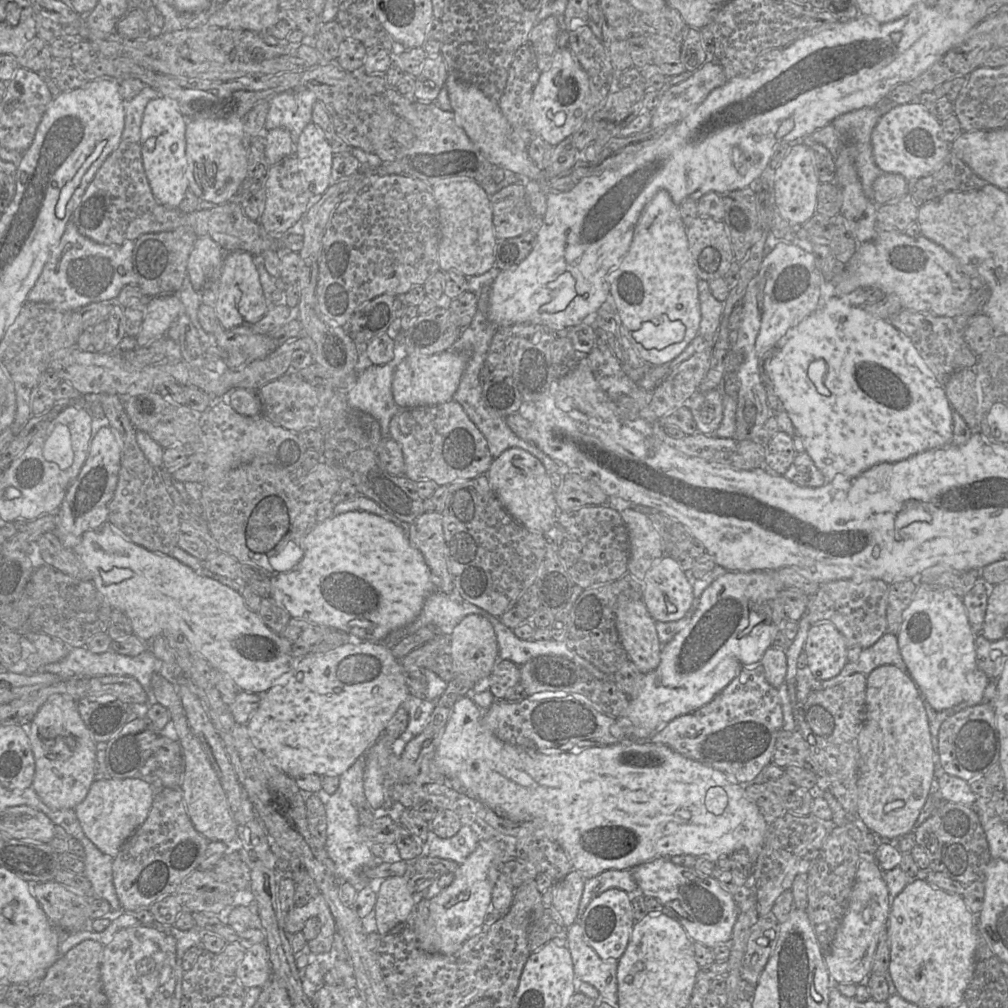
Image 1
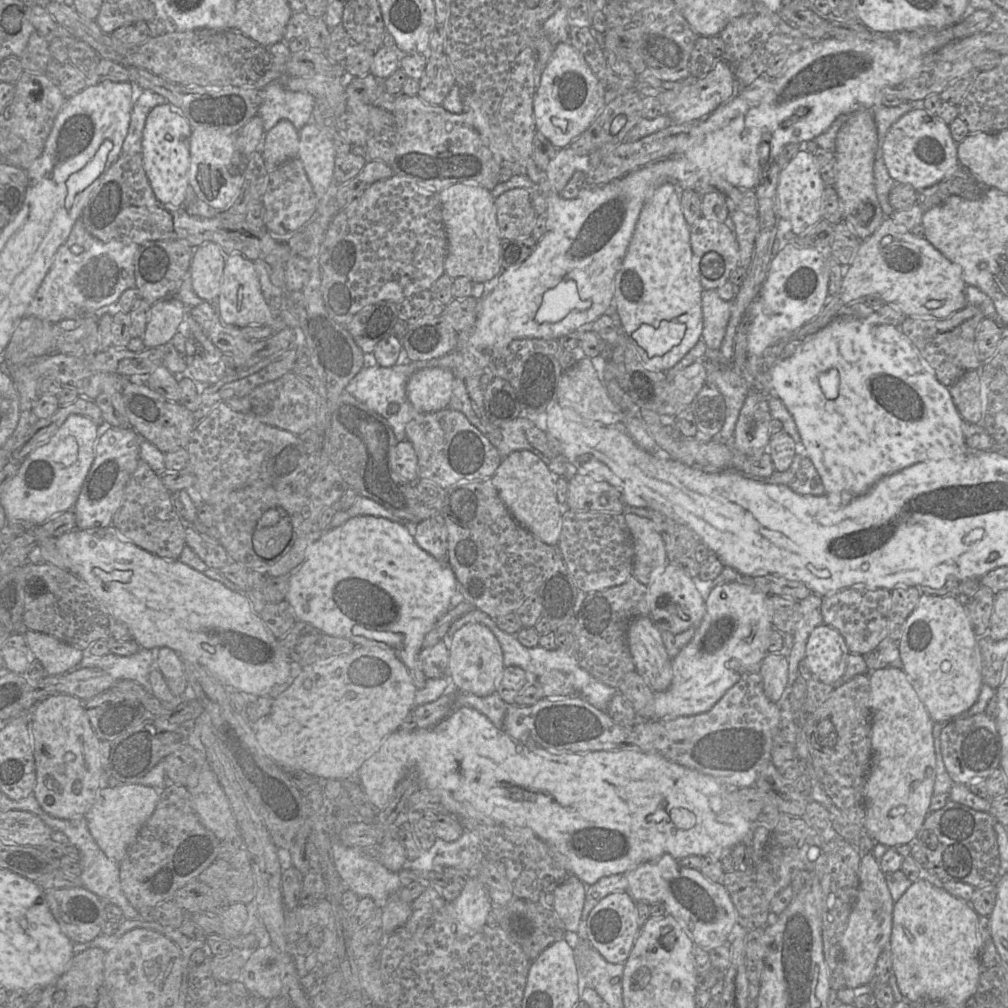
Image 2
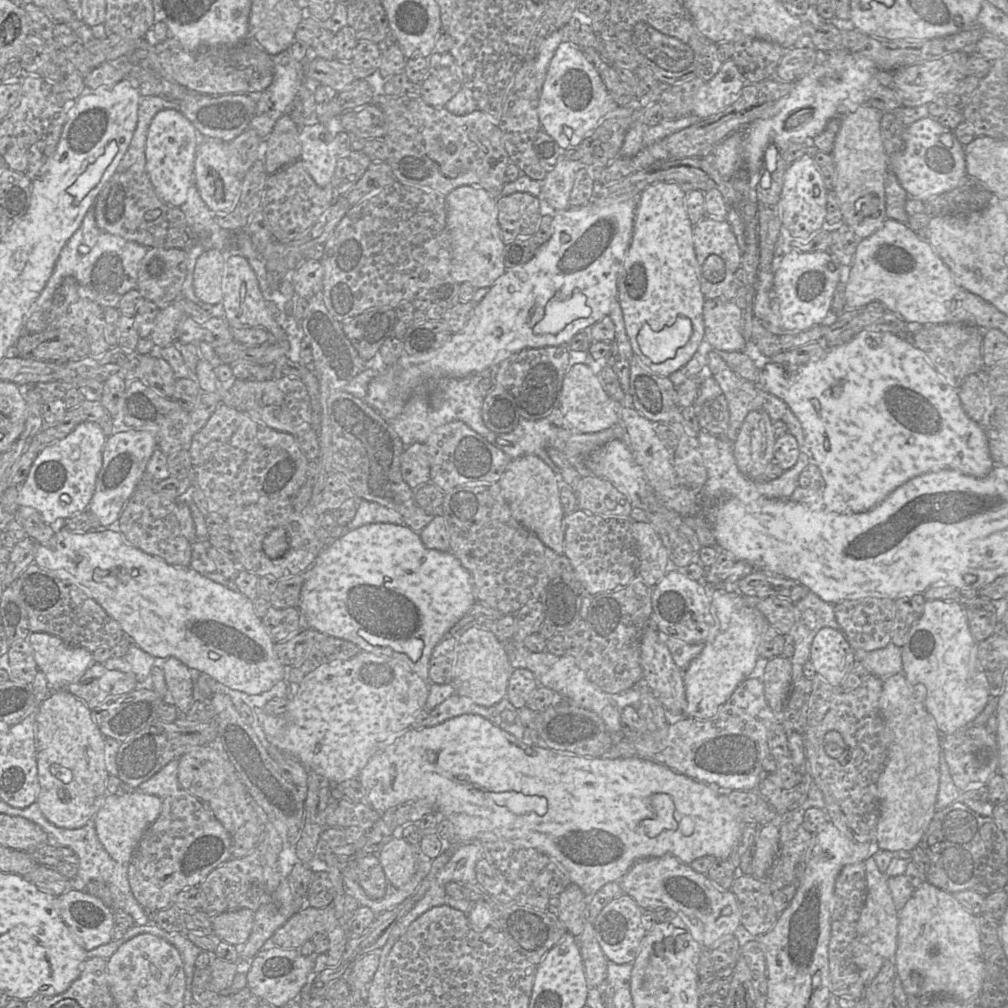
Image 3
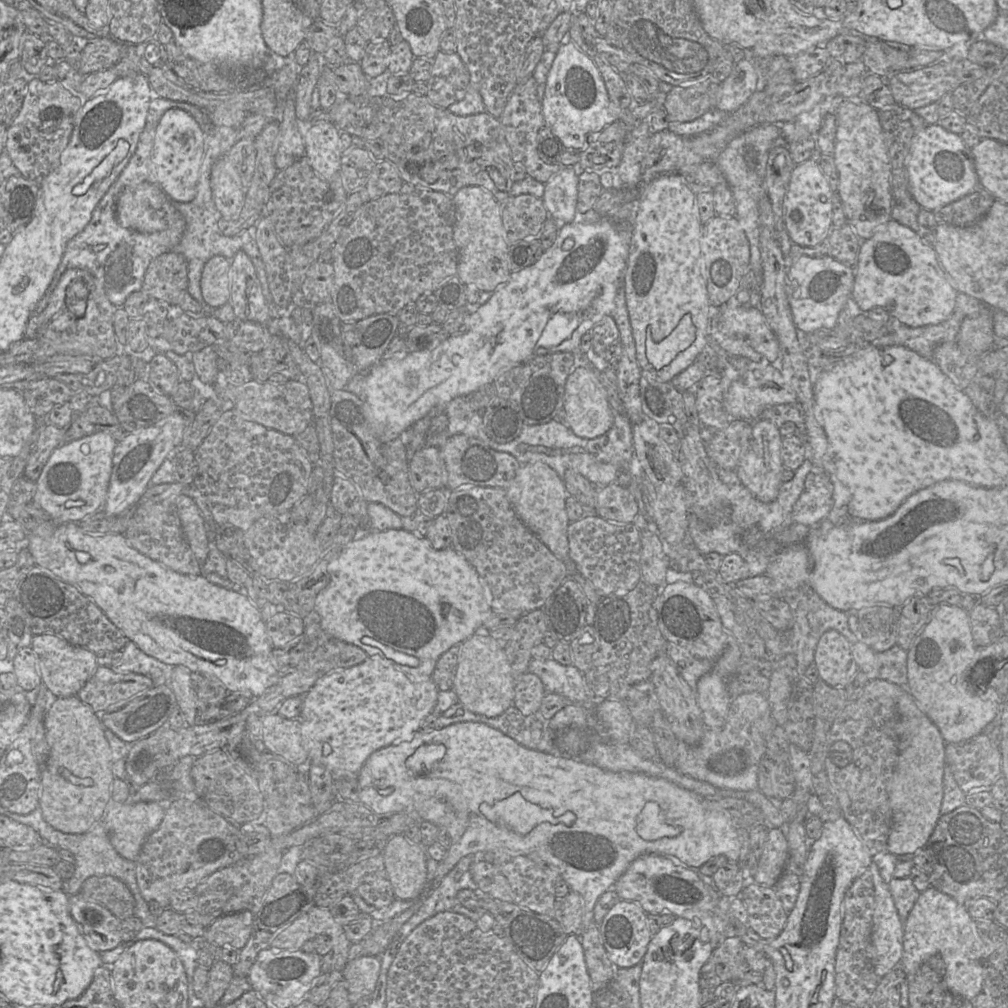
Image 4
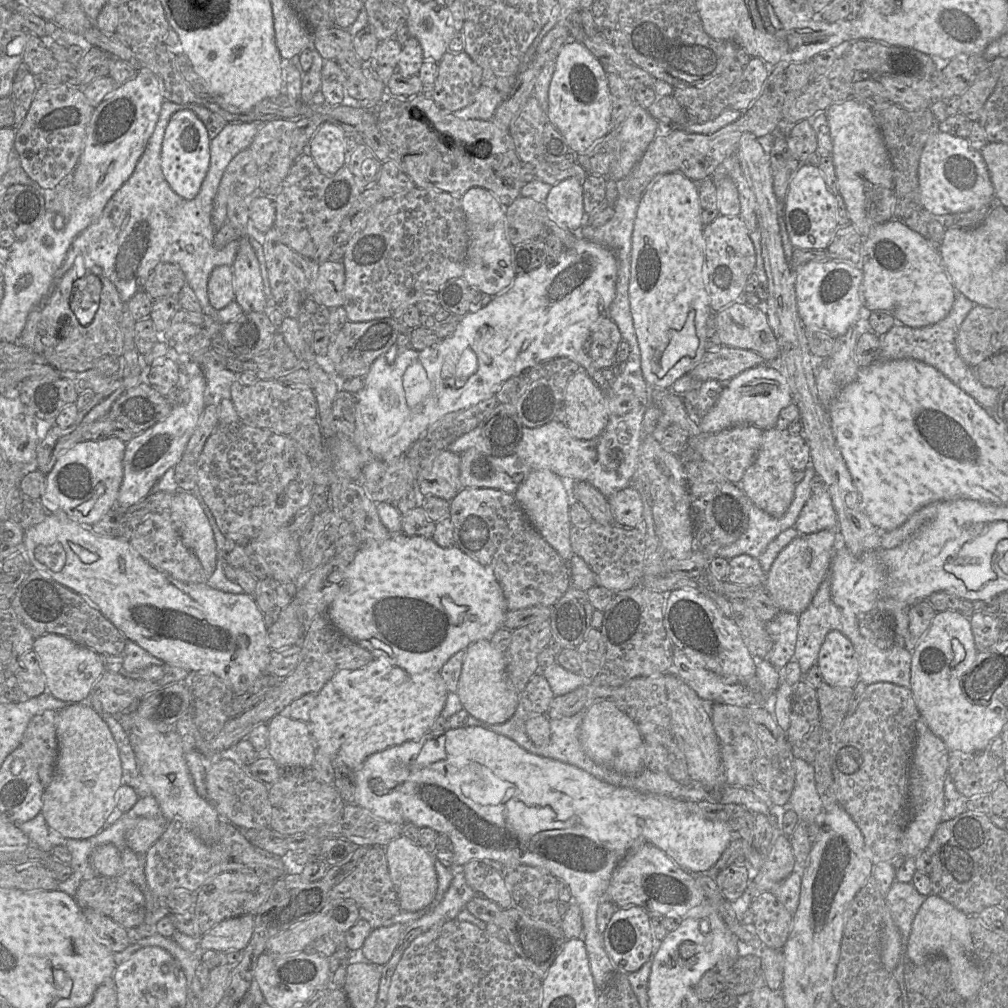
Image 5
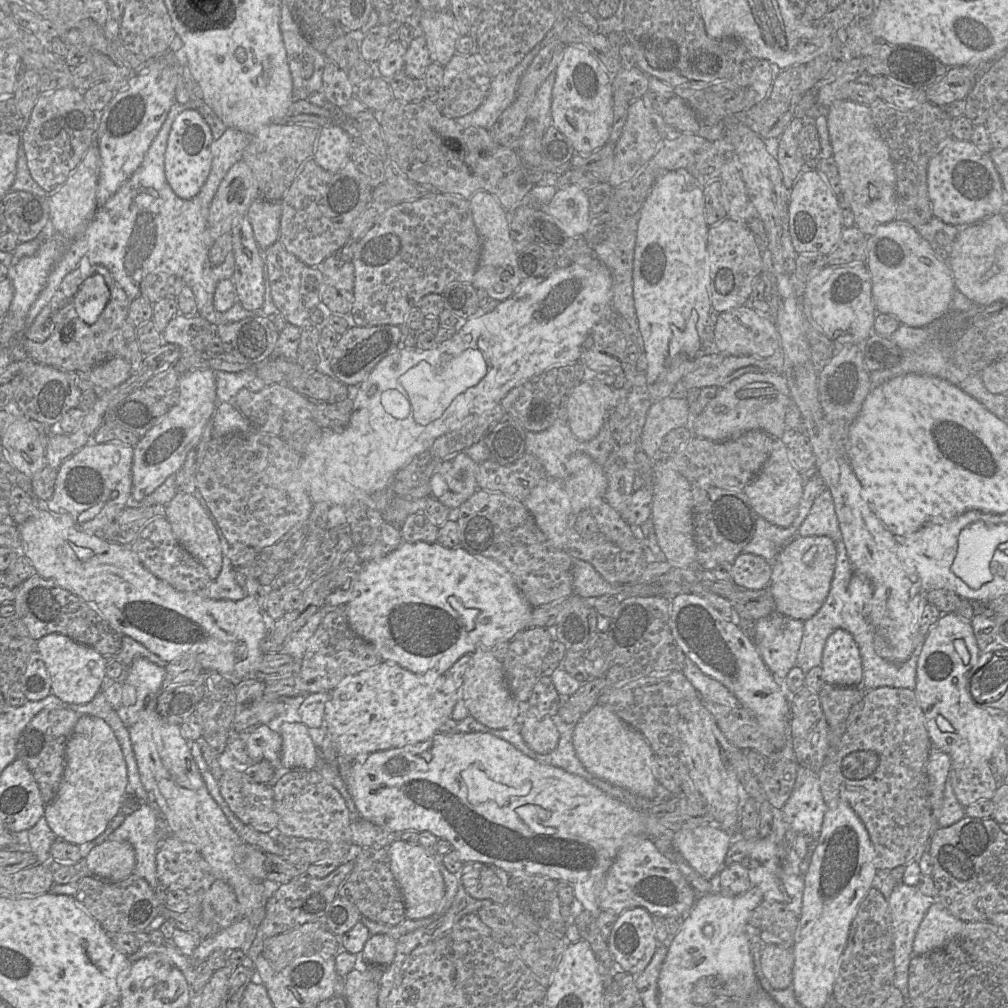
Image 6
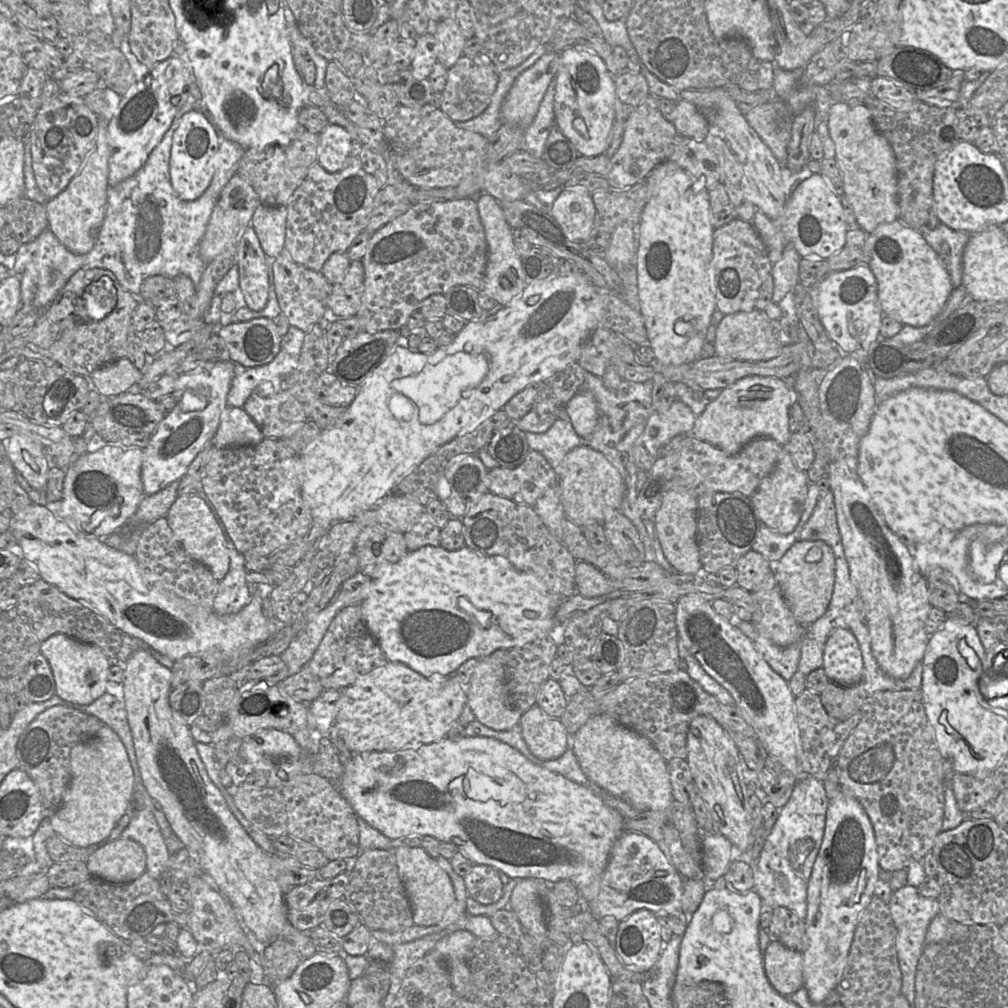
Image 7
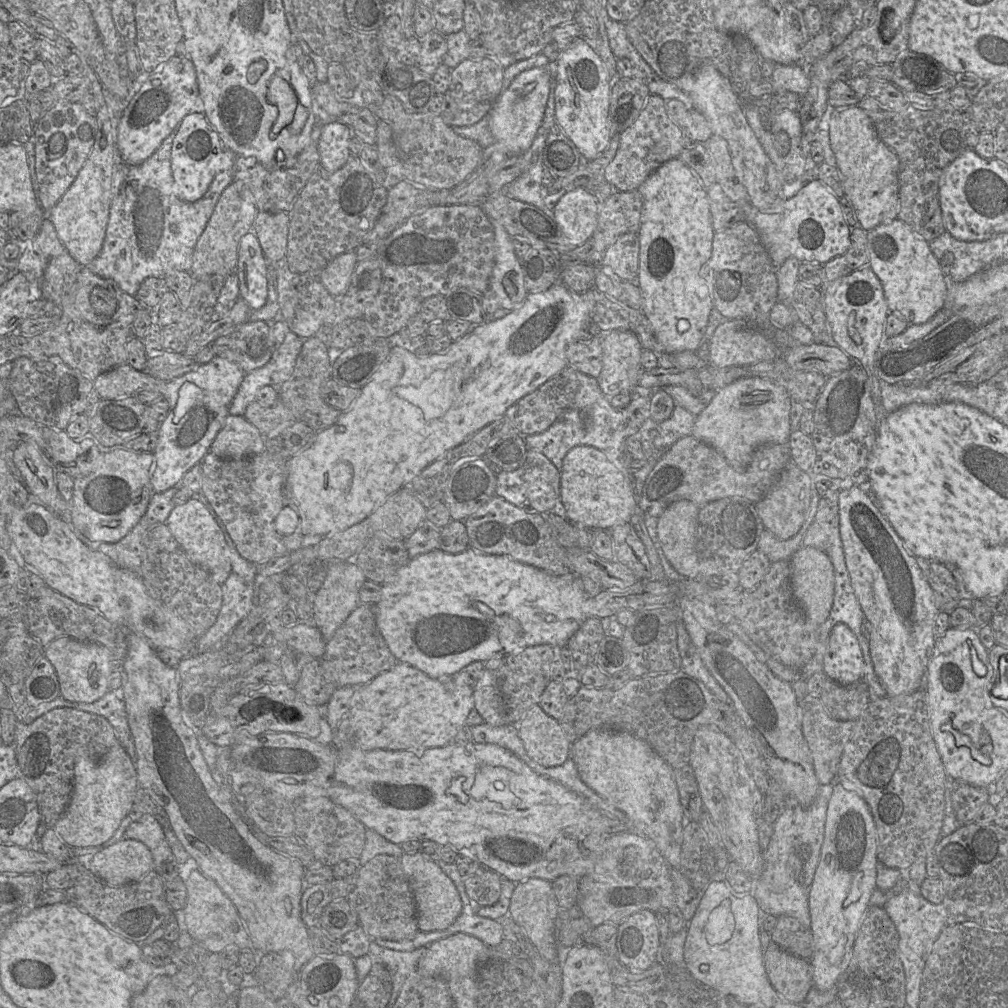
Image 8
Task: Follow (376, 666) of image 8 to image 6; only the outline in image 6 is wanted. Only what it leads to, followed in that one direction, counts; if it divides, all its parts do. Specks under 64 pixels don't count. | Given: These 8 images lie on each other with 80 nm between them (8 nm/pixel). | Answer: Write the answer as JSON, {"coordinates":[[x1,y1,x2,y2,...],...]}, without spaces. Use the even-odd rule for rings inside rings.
{"coordinates":[[345,607,329,611,309,639,301,660,298,676,305,684,305,694,331,692,344,678,367,670,381,661,371,644,358,637,350,628]]}

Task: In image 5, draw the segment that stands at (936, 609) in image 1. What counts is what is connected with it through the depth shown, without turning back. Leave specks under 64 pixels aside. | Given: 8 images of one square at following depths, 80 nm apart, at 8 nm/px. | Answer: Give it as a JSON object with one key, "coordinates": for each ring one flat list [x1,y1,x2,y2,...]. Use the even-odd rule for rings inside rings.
{"coordinates":[[951,610,936,612,928,630,911,652,910,690,920,718,950,751,972,753,988,750,991,741,1002,734,1007,721,1003,704,973,702,963,690,964,677,977,653,969,618]]}

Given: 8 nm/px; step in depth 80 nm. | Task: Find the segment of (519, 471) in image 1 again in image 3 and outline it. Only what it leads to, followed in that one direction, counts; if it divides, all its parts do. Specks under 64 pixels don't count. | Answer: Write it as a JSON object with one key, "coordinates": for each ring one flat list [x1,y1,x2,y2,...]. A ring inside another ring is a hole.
{"coordinates":[[525,455,513,459,498,484,514,519,534,533,545,546,559,555,564,553,564,517,560,501,560,476,539,457]]}

